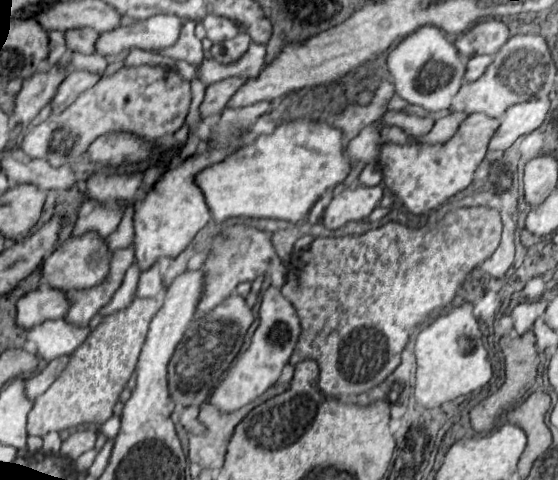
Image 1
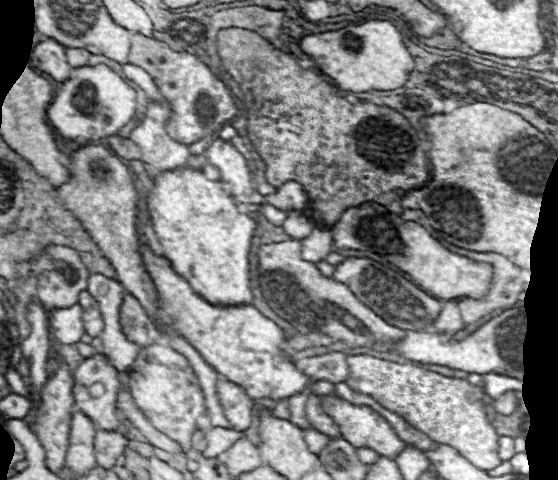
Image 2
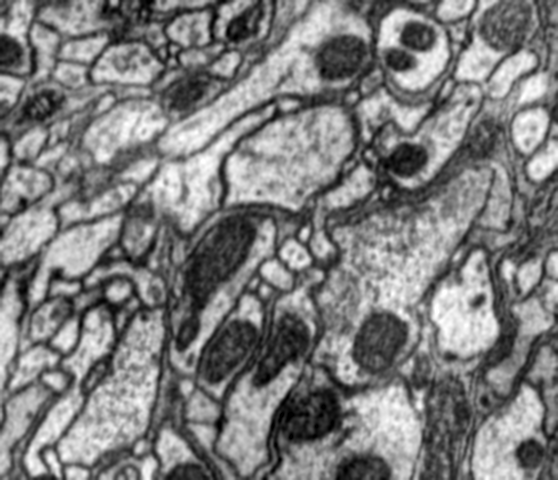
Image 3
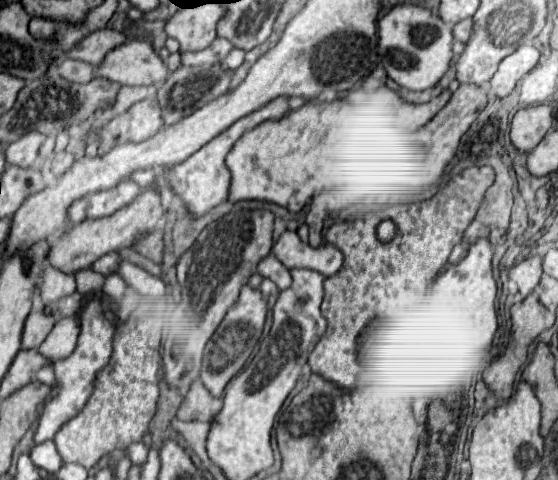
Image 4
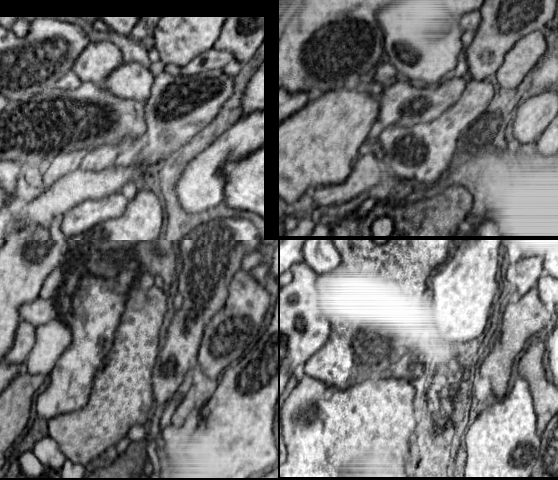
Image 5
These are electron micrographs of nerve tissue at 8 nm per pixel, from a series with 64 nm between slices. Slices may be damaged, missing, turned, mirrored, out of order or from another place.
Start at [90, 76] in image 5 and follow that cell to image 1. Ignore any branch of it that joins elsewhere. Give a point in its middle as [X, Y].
[92, 12]

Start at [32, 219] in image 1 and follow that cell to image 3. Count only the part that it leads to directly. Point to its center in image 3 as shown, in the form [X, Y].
[20, 242]

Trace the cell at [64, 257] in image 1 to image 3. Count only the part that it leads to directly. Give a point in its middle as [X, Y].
[49, 318]

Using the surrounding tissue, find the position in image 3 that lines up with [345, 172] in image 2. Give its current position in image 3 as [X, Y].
[349, 303]

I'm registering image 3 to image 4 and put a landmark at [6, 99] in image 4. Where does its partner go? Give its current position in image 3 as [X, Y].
[6, 99]

